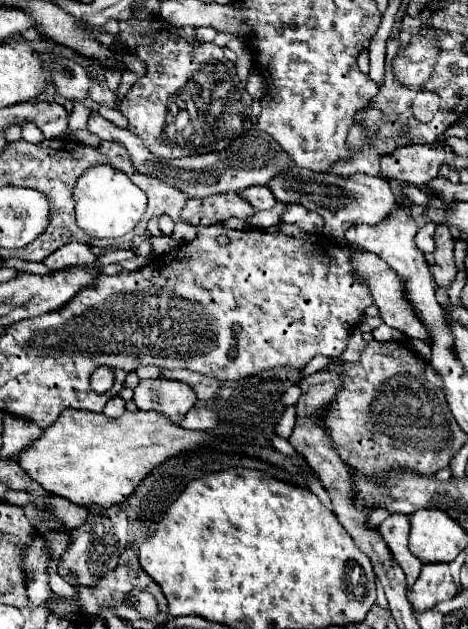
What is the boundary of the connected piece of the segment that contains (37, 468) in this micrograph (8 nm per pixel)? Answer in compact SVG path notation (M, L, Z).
M67 408L43 430L41 438L17 454L17 462L49 494L67 498L77 506L99 504L107 508L121 504L145 474L165 458L191 452L199 444L207 444L207 440L211 440L209 434L185 430L155 412L125 412L113 420L103 412Z

